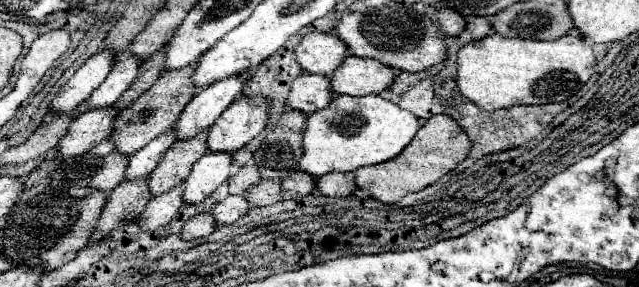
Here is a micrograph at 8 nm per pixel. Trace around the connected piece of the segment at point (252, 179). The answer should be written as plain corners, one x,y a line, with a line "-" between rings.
242,166
234,176
228,180
228,192
230,194
244,194
250,186
260,182
260,174
256,166

